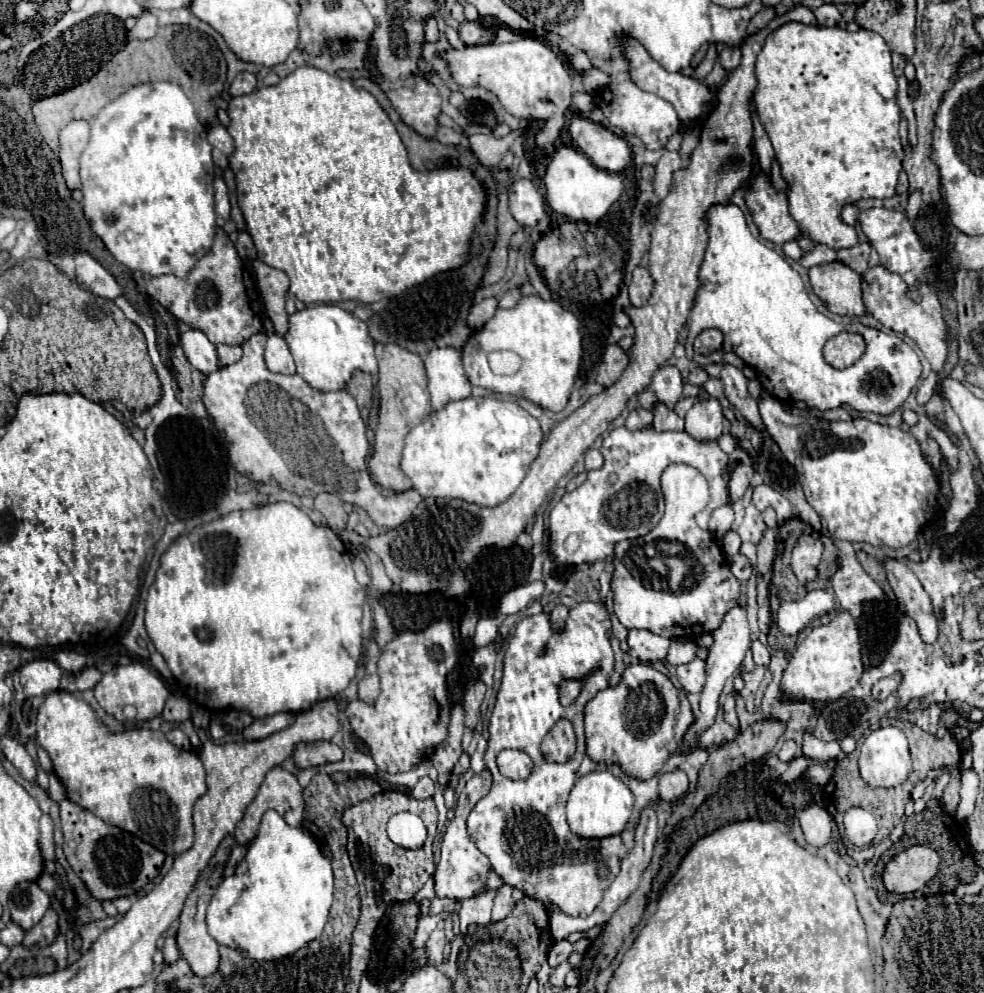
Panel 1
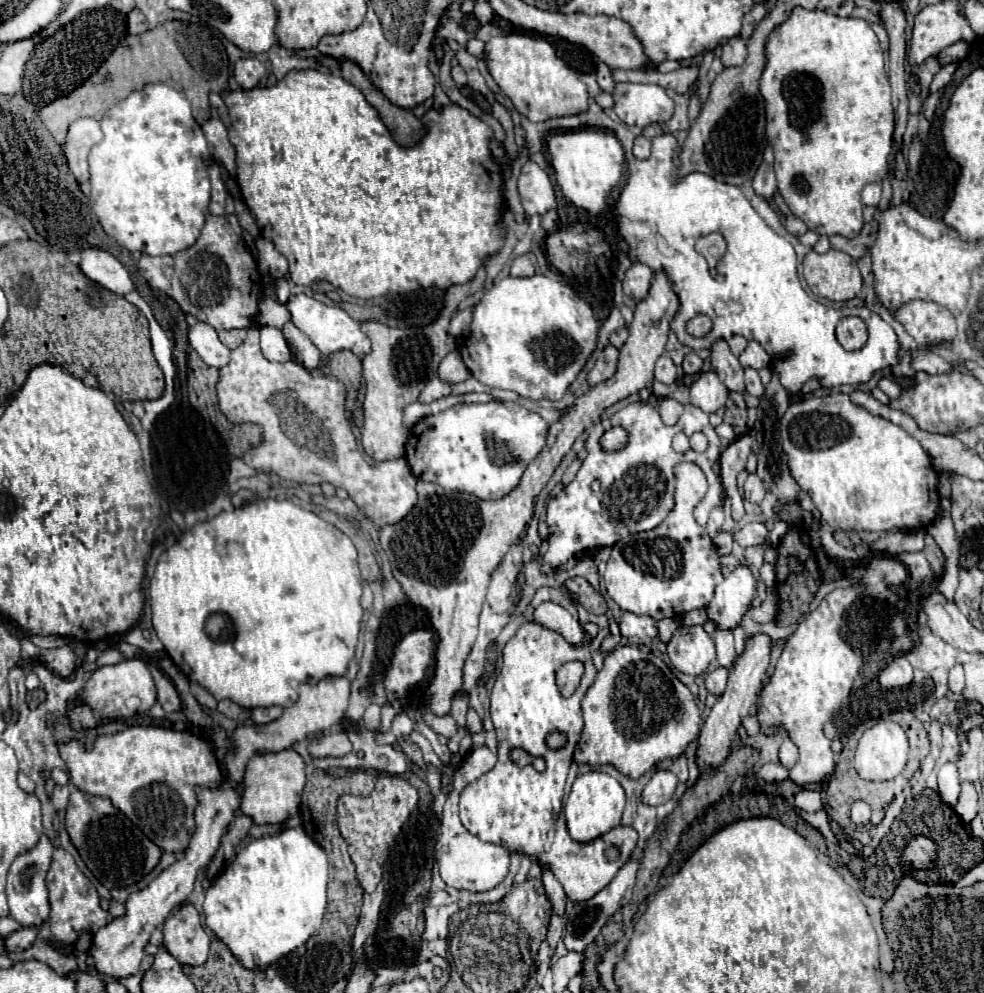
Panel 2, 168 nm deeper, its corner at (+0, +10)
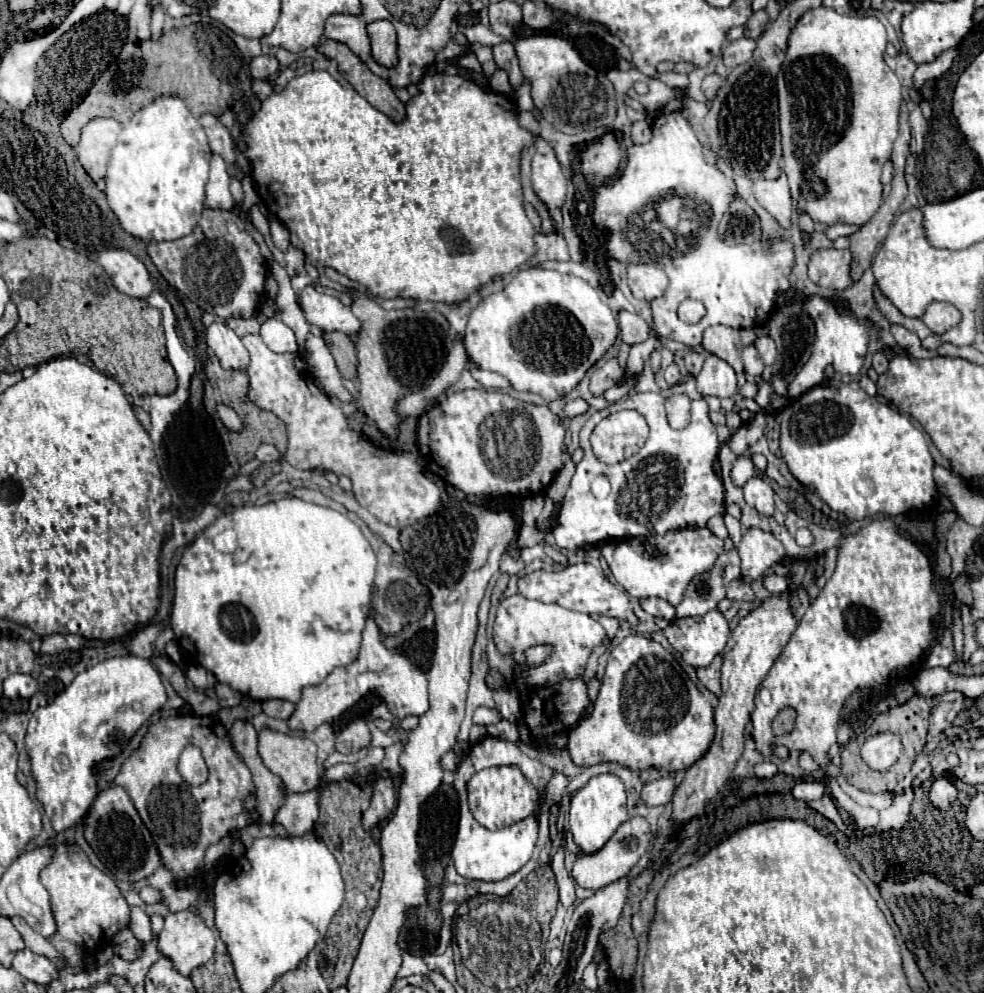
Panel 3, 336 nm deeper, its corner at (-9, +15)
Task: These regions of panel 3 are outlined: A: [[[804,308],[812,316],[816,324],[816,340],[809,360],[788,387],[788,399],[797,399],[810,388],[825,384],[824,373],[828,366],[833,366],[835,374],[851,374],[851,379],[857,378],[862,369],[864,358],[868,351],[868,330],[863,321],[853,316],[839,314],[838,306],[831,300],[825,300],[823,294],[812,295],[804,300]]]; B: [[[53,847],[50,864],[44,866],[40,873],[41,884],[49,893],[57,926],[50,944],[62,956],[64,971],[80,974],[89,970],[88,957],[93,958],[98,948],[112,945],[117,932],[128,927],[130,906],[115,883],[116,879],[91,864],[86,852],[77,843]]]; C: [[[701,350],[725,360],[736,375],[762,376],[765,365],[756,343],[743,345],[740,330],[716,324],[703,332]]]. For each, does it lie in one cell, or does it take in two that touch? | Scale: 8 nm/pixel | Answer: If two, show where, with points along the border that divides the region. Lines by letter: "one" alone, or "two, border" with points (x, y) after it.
A: one
B: one
C: two, border (744, 345), (741, 349), (744, 373)

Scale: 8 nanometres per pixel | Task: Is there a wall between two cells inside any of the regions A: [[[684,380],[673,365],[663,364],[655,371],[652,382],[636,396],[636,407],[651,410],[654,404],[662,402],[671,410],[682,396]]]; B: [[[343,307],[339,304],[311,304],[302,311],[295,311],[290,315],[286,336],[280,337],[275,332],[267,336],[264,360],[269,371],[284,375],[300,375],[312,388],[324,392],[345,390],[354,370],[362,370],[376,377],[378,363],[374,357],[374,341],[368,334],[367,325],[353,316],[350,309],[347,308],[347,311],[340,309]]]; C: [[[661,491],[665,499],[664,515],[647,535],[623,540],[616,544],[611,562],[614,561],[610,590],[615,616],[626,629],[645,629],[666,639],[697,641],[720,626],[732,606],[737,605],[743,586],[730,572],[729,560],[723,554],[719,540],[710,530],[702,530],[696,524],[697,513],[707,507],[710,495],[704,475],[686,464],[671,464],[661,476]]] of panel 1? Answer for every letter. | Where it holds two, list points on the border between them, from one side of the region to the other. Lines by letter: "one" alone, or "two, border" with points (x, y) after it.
A: one
B: two, border (285, 336), (284, 340), (293, 358), (297, 373)
C: one

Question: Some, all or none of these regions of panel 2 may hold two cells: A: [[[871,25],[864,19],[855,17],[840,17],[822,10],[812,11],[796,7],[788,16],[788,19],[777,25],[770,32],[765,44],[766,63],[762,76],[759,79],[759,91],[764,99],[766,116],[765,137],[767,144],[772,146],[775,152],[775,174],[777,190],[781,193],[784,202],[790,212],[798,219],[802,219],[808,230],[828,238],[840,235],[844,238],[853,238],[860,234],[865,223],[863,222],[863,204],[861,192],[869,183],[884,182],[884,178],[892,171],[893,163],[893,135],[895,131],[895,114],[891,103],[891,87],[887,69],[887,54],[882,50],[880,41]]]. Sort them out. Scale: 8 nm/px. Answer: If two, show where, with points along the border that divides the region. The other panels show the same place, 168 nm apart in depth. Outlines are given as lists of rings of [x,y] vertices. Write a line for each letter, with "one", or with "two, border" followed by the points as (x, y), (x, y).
A: one

